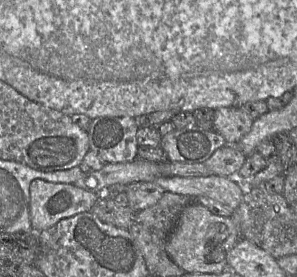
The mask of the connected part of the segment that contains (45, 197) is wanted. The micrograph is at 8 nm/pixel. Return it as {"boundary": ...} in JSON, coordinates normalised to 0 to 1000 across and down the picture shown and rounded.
{"boundary":[[[118,646],[101,664],[101,798],[114,834],[138,838],[205,791],[296,765],[333,700],[249,664],[175,661]]]}

